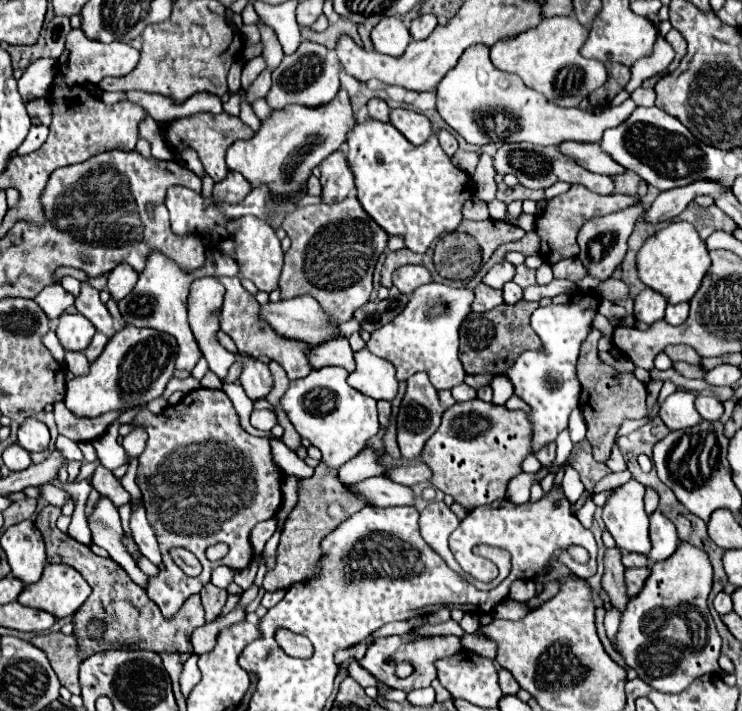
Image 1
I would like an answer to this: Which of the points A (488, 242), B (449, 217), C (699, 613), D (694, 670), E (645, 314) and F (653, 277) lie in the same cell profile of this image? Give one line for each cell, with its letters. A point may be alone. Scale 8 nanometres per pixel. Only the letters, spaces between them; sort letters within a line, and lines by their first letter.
A
B
C D
E
F

